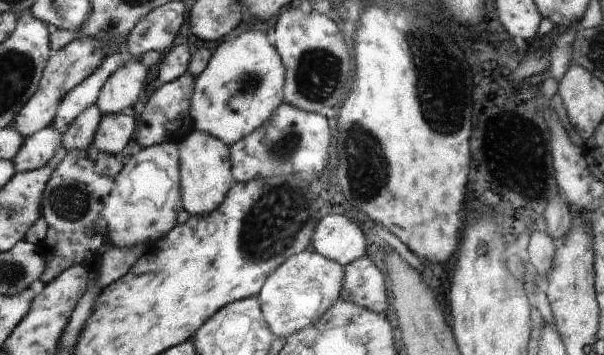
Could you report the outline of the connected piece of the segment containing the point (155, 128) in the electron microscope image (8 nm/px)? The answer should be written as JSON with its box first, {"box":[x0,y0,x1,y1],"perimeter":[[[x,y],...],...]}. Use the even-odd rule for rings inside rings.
{"box":[134,73,195,149],"perimeter":[[[184,73],[178,79],[163,84],[150,96],[140,115],[140,121],[136,124],[134,141],[137,149],[162,142],[179,143],[195,130],[193,117],[189,112],[194,82],[195,77]]]}

